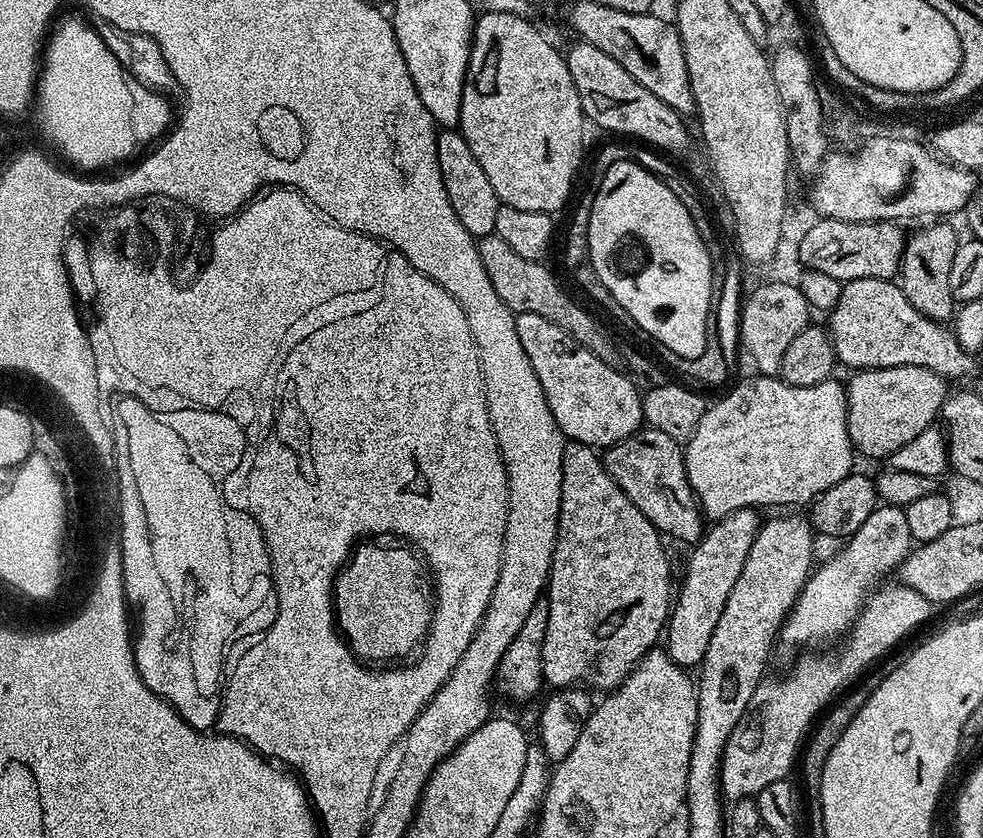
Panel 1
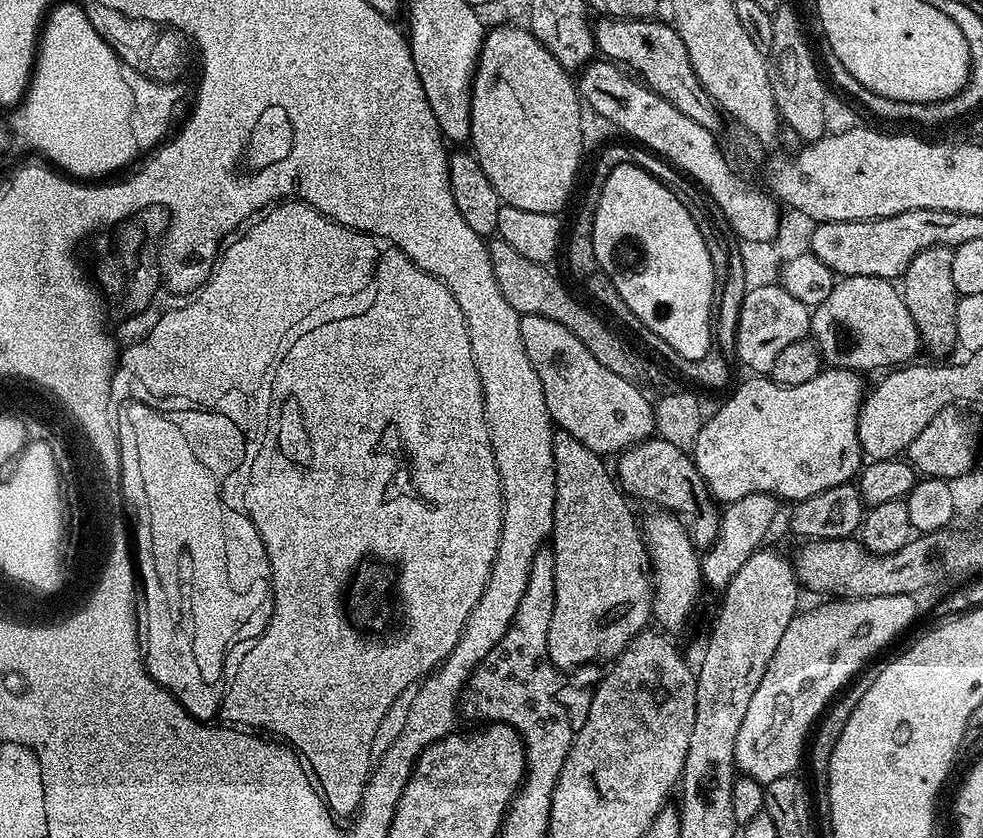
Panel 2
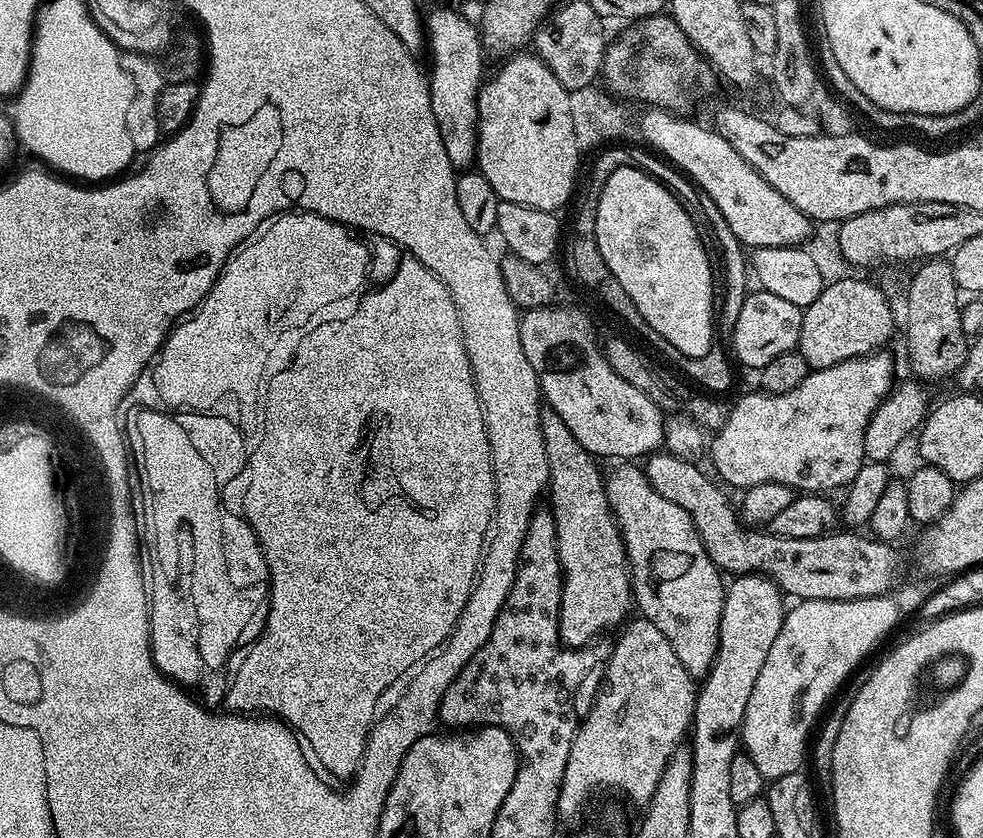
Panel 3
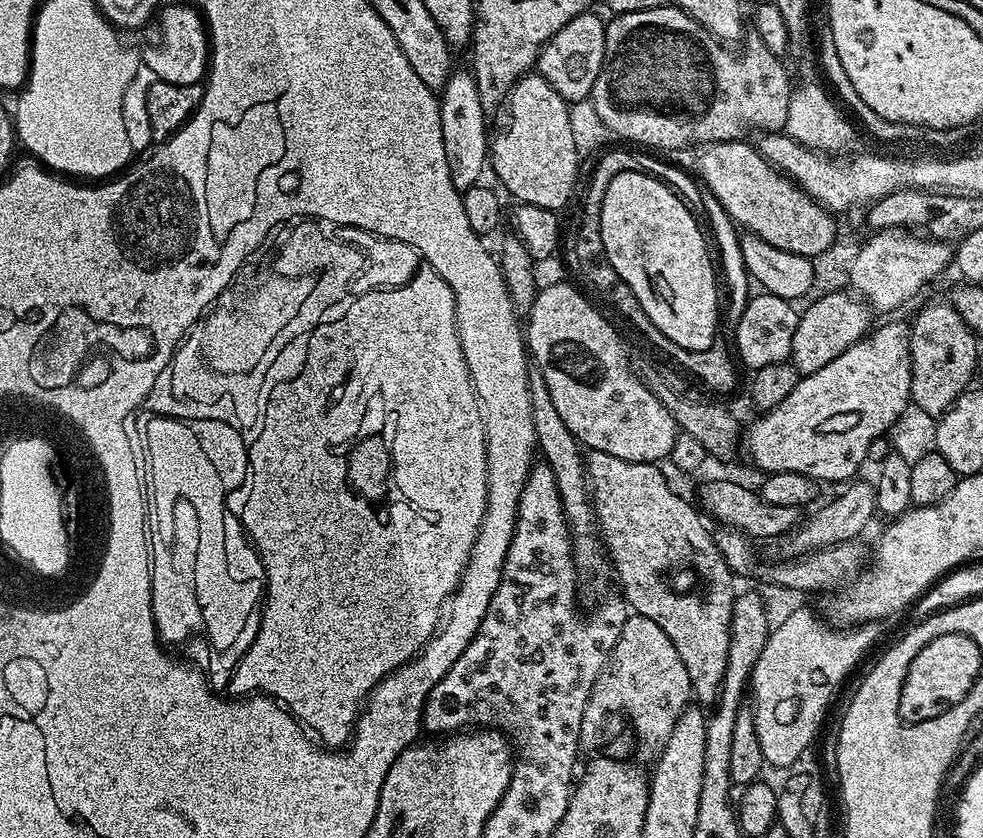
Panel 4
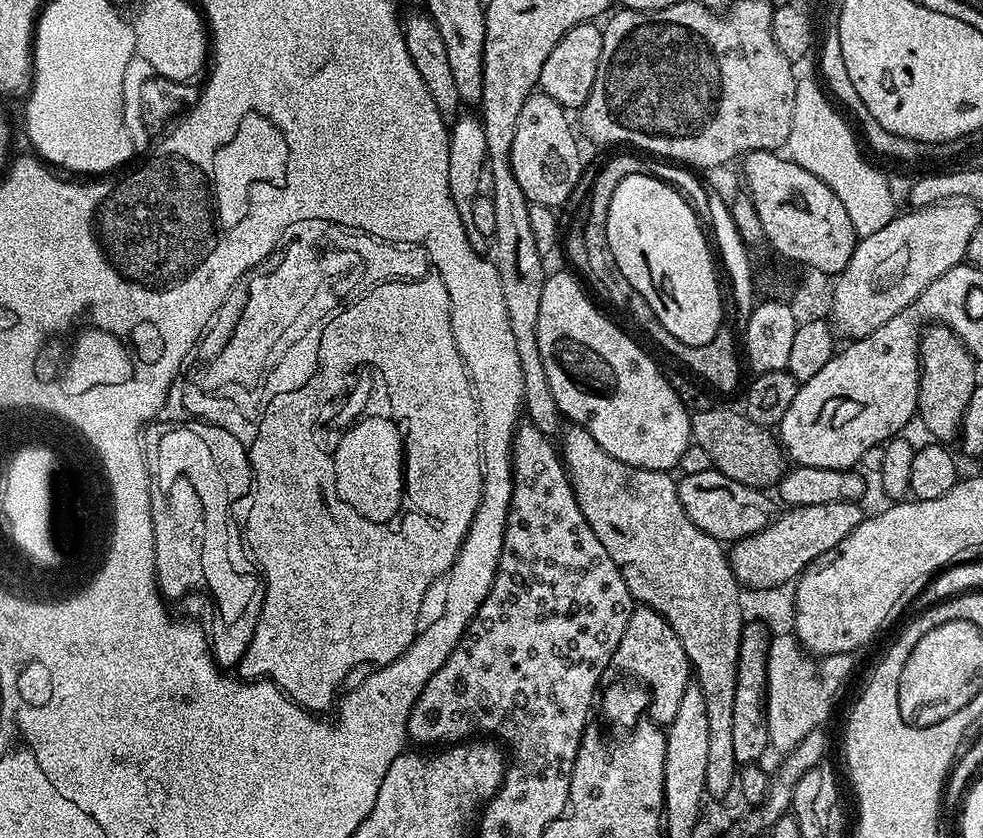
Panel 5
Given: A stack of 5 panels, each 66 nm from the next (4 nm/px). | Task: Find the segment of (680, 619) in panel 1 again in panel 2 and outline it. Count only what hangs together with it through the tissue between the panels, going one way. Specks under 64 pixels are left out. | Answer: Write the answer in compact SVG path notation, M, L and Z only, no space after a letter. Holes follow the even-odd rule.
M746 494L746 498L738 498L730 502L720 513L720 529L714 538L714 542L703 553L700 562L700 573L704 575L705 585L710 589L717 588L723 590L746 566L746 558L750 558L752 553L757 551L758 546L764 540L764 535L772 528L772 523L776 520L776 515L782 507L781 501L770 494Z

